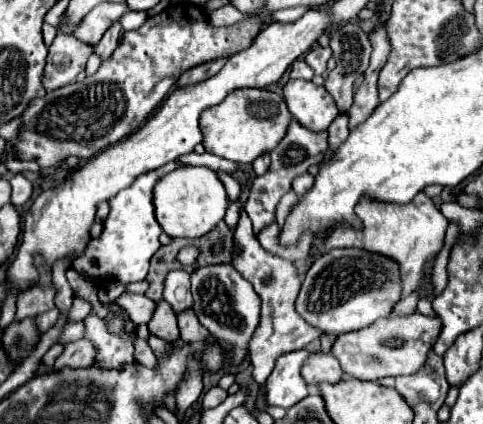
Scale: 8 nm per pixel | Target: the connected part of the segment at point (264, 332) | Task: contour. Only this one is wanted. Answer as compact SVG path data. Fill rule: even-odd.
M243 208L239 214L237 228L235 228L235 242L241 248L241 254L233 258L233 266L247 282L251 282L253 290L259 294L259 298L263 302L261 324L249 346L249 360L253 364L253 380L259 386L263 386L265 380L269 378L269 374L273 372L273 364L279 356L305 348L311 340L319 338L321 332L315 330L309 322L305 322L295 310L295 300L297 300L297 294L301 288L301 278L297 274L295 264L289 260L283 260L279 256L273 256L261 248L261 244L253 236L251 220L247 218ZM265 278L267 278L267 284L265 284Z

